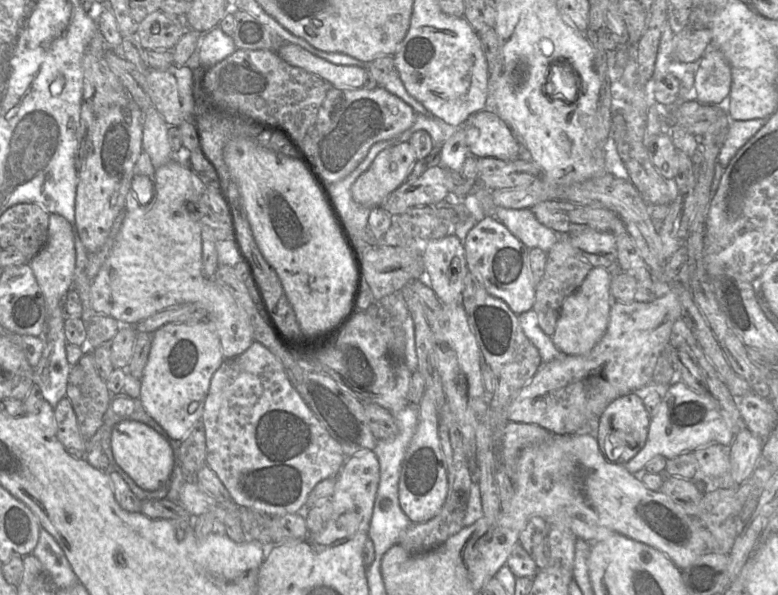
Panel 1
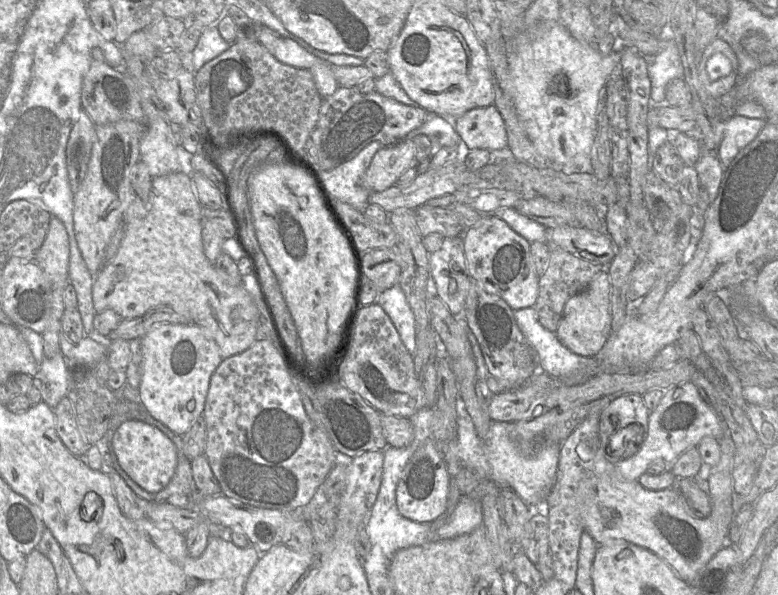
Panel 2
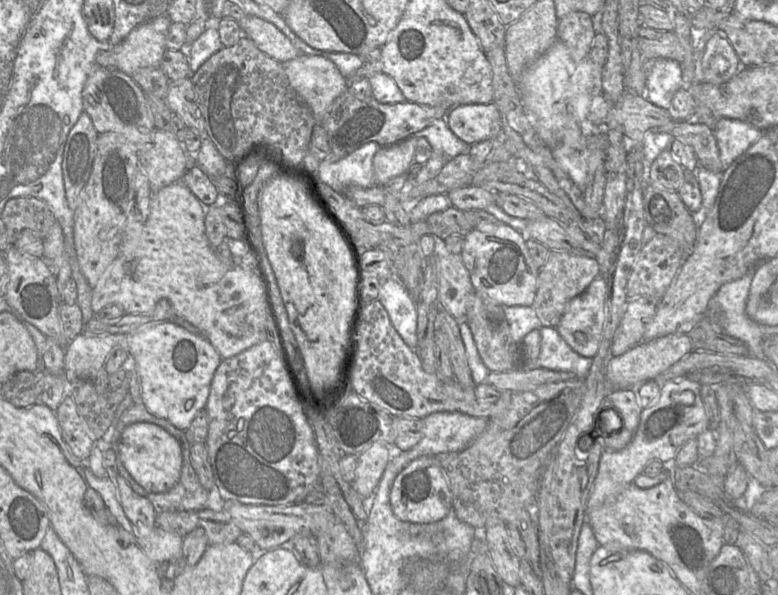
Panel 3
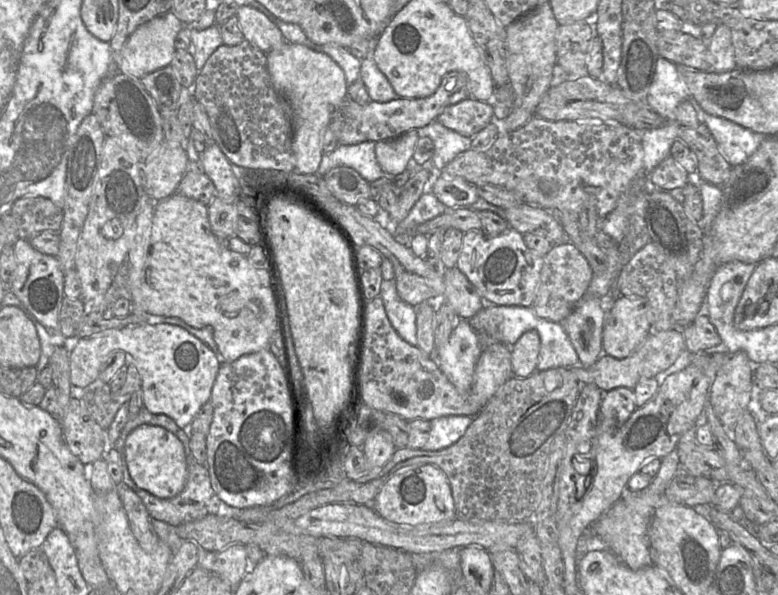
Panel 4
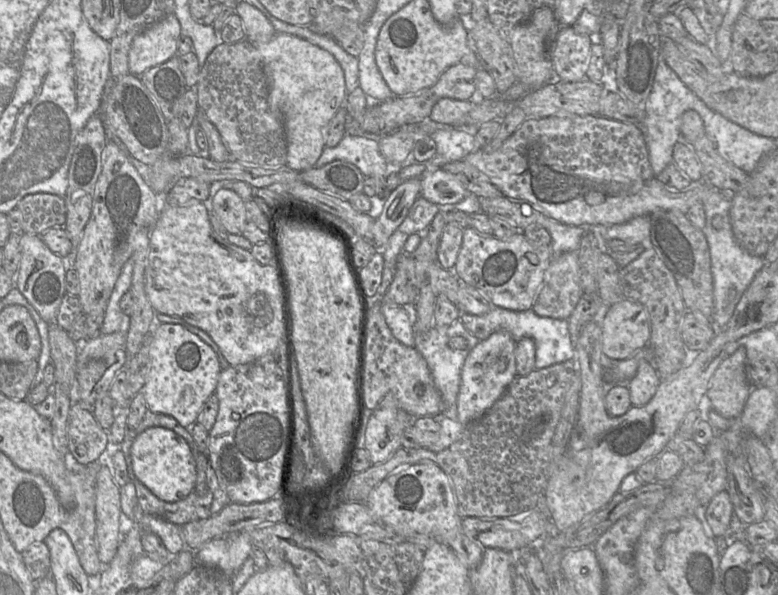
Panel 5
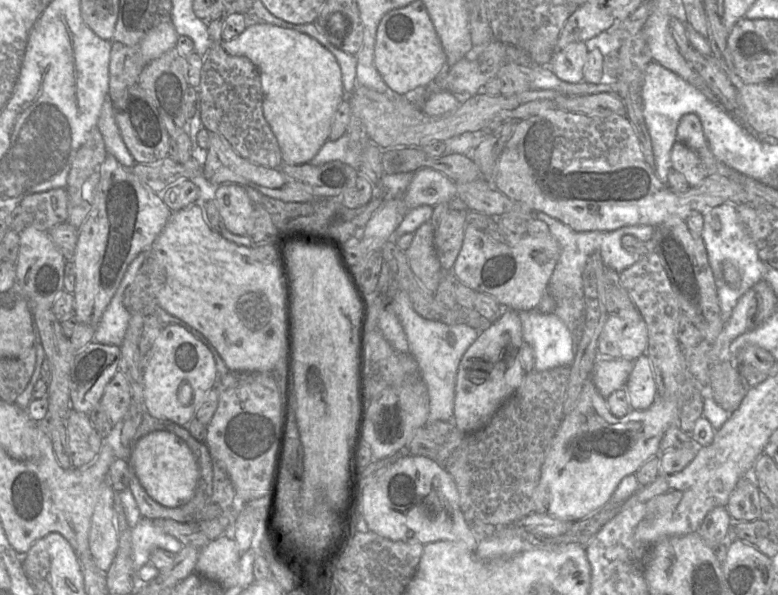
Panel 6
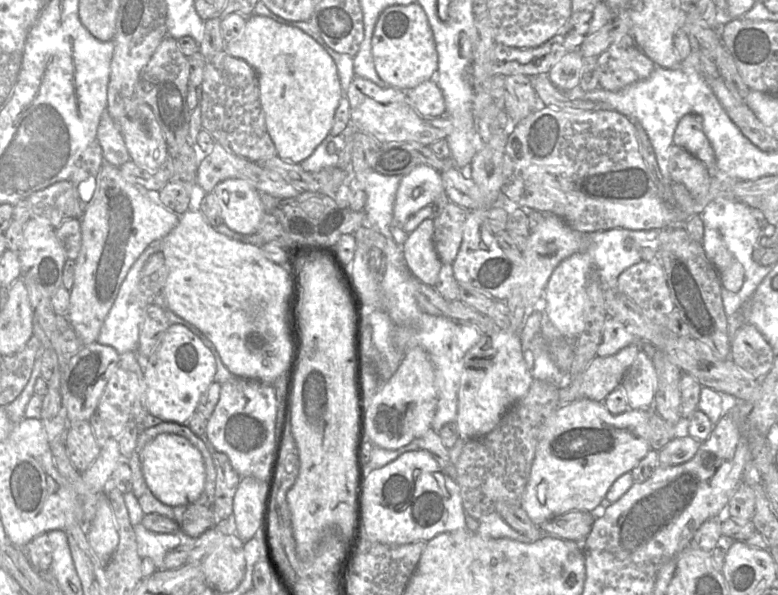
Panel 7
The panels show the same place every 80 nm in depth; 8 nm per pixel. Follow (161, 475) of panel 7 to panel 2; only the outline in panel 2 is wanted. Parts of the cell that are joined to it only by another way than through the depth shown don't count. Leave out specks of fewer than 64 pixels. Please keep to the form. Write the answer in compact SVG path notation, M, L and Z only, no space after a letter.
M140 420L123 422L114 432L112 447L124 472L142 489L156 494L172 479L177 466L174 443L158 428Z

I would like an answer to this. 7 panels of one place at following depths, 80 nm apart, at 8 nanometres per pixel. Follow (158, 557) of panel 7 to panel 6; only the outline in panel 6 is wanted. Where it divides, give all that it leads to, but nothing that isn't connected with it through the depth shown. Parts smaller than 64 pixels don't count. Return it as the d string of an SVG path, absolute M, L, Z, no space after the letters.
M144 517L132 528L131 540L136 572L150 562L154 549L162 548L177 554L183 548L178 539L163 532L154 524L153 519Z

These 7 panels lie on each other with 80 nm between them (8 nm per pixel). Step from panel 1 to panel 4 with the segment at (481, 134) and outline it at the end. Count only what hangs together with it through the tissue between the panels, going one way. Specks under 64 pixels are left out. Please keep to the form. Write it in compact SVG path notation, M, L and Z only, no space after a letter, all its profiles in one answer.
M473 98L447 106L437 117L443 126L461 135L473 137L494 121L494 106Z

